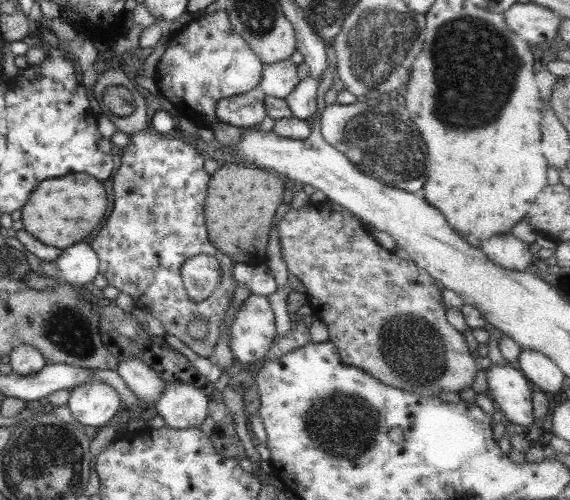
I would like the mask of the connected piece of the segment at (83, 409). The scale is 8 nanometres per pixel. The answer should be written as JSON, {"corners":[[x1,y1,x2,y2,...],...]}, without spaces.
{"corners":[[90,380,70,390,66,405,79,424,100,428,119,410,119,402,119,395,108,384]]}

